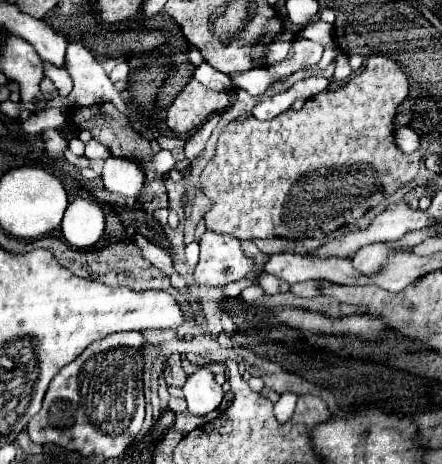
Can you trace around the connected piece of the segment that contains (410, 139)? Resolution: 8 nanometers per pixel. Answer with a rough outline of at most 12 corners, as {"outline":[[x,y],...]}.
{"outline":[[399,127],[395,139],[403,151],[419,147],[411,127]]}

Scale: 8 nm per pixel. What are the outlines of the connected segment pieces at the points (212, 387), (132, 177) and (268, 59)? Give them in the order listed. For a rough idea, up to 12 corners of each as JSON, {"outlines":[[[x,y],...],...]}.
{"outlines":[[[205,367],[187,377],[189,411],[205,417],[223,399],[221,385]],[[109,157],[103,187],[135,197],[145,175],[131,159]],[[284,27],[277,41],[267,47],[265,62],[286,59],[293,33]]]}

